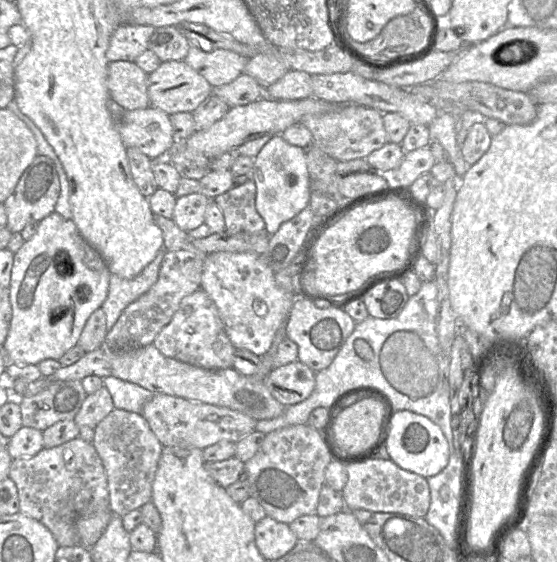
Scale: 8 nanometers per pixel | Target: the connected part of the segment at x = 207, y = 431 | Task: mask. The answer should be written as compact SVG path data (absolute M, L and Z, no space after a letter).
M154 393L142 408L141 415L163 447L205 449L219 441L238 442L255 431L257 420L241 412L185 398Z

